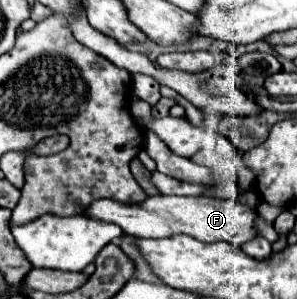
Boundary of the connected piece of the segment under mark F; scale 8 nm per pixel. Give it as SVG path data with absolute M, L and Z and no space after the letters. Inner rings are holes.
M152 195L146 197L142 203L118 203L116 199L96 199L86 207L84 215L114 223L122 227L126 235L134 237L172 237L178 233L190 235L198 241L214 243L214 241L228 241L234 247L240 247L242 243L250 241L256 235L254 229L254 217L256 211L230 199L214 199L214 197L176 197L176 195Z

